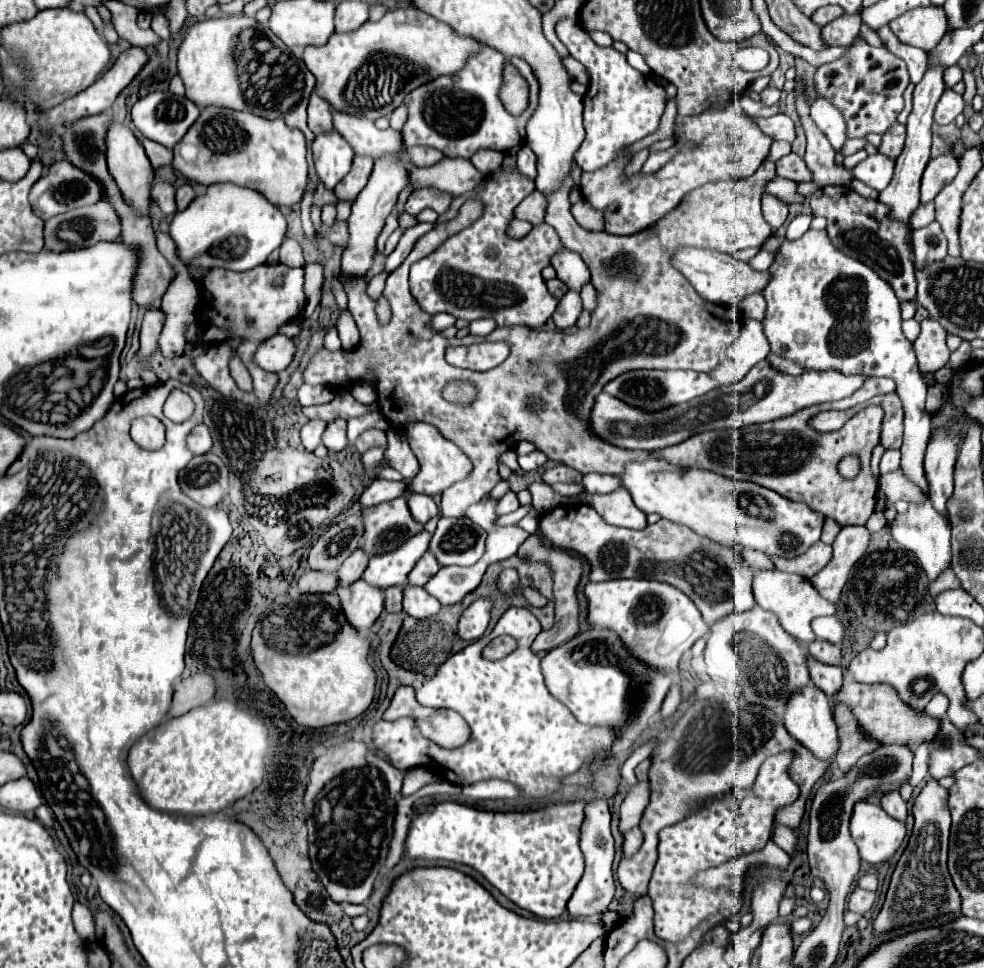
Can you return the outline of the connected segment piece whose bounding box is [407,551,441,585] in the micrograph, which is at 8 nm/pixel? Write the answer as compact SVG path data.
M427 551L427 553L419 559L419 563L415 565L415 569L409 573L407 583L409 583L409 585L425 585L439 569L441 569L439 561L433 557L433 553Z

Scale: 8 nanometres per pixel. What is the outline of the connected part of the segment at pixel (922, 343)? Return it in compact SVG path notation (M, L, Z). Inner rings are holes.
M927 317L921 321L921 335L913 343L917 363L921 371L937 371L949 359L949 349L945 345L947 331L939 325L939 321Z

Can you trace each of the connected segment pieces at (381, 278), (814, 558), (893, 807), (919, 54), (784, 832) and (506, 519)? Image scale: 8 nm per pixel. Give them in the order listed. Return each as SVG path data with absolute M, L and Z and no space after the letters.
M383 271L383 273L379 273L379 275L375 275L371 281L369 281L369 287L367 287L367 293L375 299L375 297L379 297L381 295L381 291L383 291L383 287L385 287L385 279L387 279L387 273Z
M819 541L807 553L795 557L795 559L783 559L783 557L771 557L771 559L779 567L779 571L783 569L783 571L791 571L791 573L797 573L801 577L811 579L825 563L829 563L831 547Z
M891 791L891 793L881 795L881 807L897 821L905 821L905 817L907 817L907 805L905 805L903 797L899 795L899 791Z
M887 25L881 27L877 33L883 39L885 47L907 63L907 69L909 69L909 75L911 75L911 83L917 85L917 81L921 81L921 77L925 73L925 67L927 67L927 53L917 49L917 47L909 47L909 45L903 45L901 41L897 41L897 37L893 35L893 31Z
M777 821L773 823L771 839L773 839L783 851L787 851L787 853L791 853L791 851L795 849L795 841L797 841L793 829L789 829L789 827L785 827L785 825L777 825Z
M521 505L517 511L500 516L500 525L507 526L517 523L517 521L519 521L519 519L523 519L531 509L533 509L533 505Z

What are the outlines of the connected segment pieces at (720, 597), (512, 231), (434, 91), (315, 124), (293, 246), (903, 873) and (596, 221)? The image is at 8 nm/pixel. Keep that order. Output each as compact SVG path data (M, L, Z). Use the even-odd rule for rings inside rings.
M581 503L549 511L541 517L539 531L551 545L585 555L593 567L591 581L637 577L669 583L689 595L709 625L735 611L749 611L755 607L755 571L745 567L737 557L741 547L717 545L715 541L709 541L709 537L701 537L685 525L661 519L655 525L647 525L643 531L613 527L603 523L601 515L591 505Z
M513 219L511 223L509 223L509 229L507 229L507 235L509 237L513 237L513 239L523 239L523 237L527 237L529 235L529 231L533 229L533 225L531 223L527 223L527 221L519 221L519 219Z
M481 49L481 53L467 61L467 65L455 75L439 77L427 85L417 87L405 99L409 109L409 119L401 131L403 143L413 145L429 145L443 151L447 157L465 157L471 159L479 149L507 151L525 141L525 125L533 109L537 109L537 79L529 69L527 61L521 57L511 57L511 63L521 71L521 75L529 81L529 107L523 115L513 117L505 111L499 101L499 87L503 81L503 63L505 55L497 49Z
M311 93L307 113L309 113L309 129L311 129L315 135L333 129L329 103L327 103L325 99L321 99L317 93Z
M285 239L283 245L279 247L279 261L287 267L303 267L305 261L299 243L293 239Z
M929 779L923 785L921 793L917 795L913 805L913 819L915 819L913 833L891 875L883 909L873 921L875 933L883 933L893 927L915 923L935 915L945 915L945 913L959 915L961 899L947 871L947 841L951 827L947 799L949 799L947 789L941 787L935 779Z
M585 199L575 203L571 207L571 213L577 219L577 223L583 225L585 229L591 229L591 231L603 231L605 229L605 221L603 221L603 217L599 217L599 211L595 211Z

